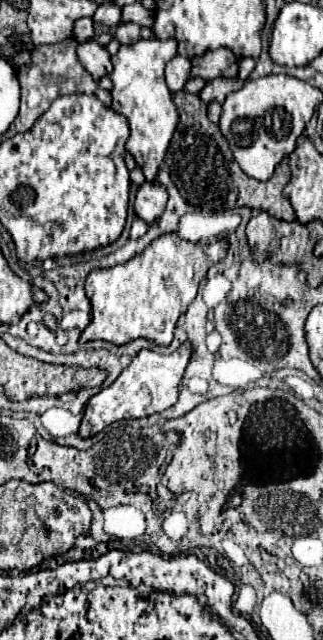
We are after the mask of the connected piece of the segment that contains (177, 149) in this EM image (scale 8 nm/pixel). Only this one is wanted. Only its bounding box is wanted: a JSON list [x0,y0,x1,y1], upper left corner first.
[169,92,295,222]

